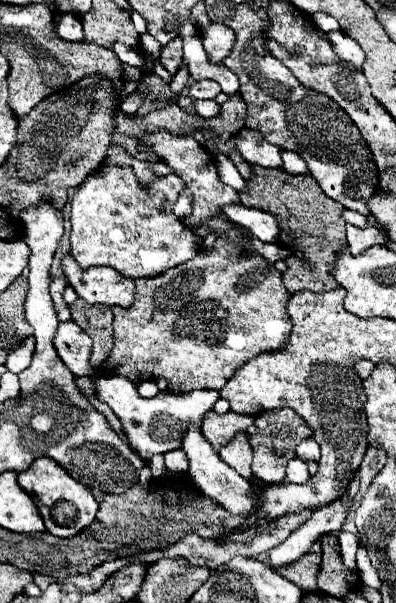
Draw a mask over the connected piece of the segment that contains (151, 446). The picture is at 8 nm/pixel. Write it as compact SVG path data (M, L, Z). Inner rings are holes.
M96 374L94 386L96 386L98 398L106 402L112 408L112 412L120 418L128 444L140 454L142 460L150 460L154 454L180 450L184 432L188 432L190 426L202 428L204 416L212 410L214 402L220 398L218 390L192 390L182 394L160 392L158 396L146 400L138 394L134 382L130 382L124 376L112 376L112 374L104 374L104 376Z

